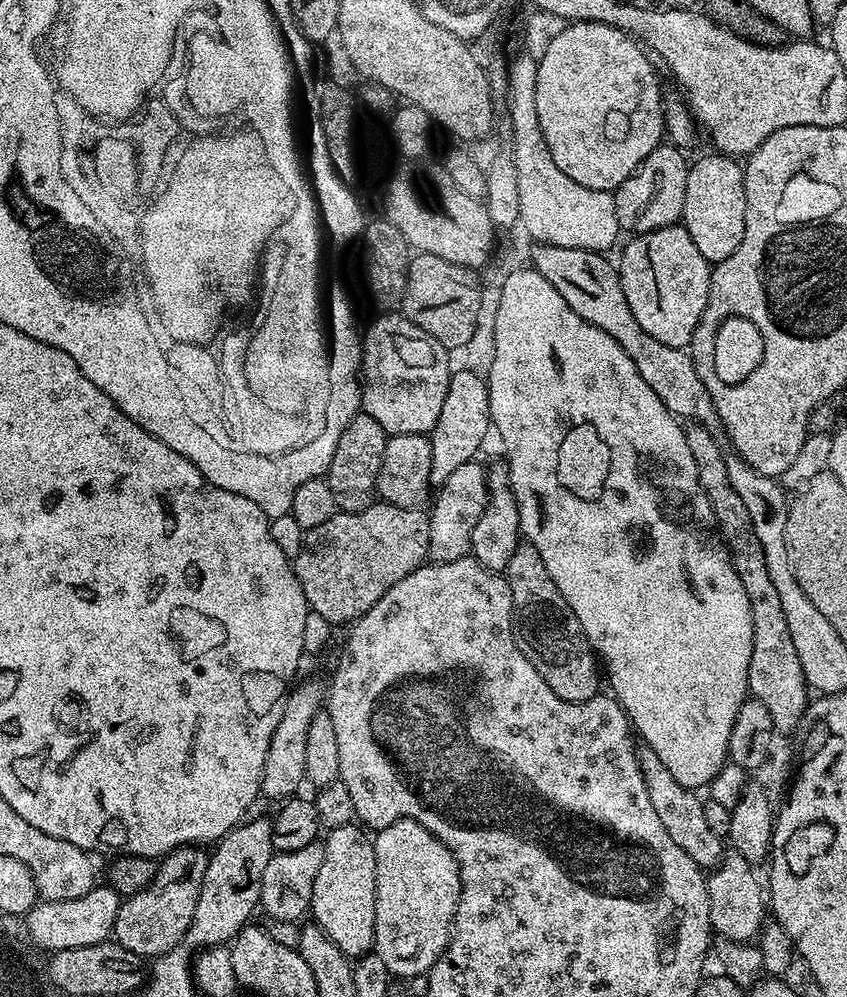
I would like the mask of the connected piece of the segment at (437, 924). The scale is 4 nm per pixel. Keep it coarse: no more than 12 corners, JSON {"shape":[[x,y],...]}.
{"shape":[[418,822],[375,833],[374,950],[428,973],[460,868]]}

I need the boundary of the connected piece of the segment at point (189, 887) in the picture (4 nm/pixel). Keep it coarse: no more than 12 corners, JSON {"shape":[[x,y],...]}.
{"shape":[[163,857],[155,878],[121,903],[115,943],[141,958],[181,944],[208,857]]}

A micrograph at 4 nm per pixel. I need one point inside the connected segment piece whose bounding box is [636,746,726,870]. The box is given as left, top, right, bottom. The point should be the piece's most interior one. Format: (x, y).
(682, 813)

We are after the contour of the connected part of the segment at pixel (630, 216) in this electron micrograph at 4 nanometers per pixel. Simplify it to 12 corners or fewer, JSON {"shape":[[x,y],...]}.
{"shape":[[671,142],[618,186],[628,234],[681,223],[689,157]]}

